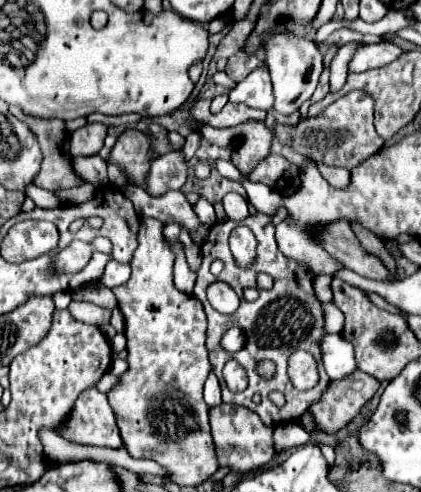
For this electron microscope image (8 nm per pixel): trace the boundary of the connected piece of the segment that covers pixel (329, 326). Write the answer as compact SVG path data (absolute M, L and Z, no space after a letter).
M322 303L322 311L324 311L324 329L326 329L326 333L340 333L340 329L344 325L344 317L340 317L340 311L336 309L336 305Z

